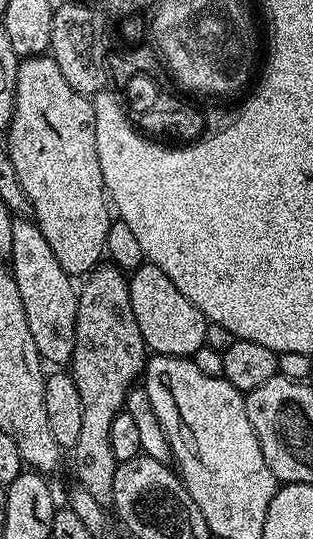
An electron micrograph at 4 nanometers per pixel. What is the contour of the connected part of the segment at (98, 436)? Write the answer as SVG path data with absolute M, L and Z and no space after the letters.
M101 264L84 279L84 282L85 287L82 285L77 295L75 348L71 359L75 388L79 388L79 400L83 400L83 425L79 431L79 440L75 440L71 448L71 454L73 470L81 481L78 482L80 489L91 492L91 496L95 496L95 500L102 504L109 504L113 500L113 485L118 464L115 452L111 452L111 420L115 420L115 416L124 411L125 397L142 377L147 361L147 347L139 332L139 324L135 324L135 312L131 312L131 296L126 275L112 264Z

